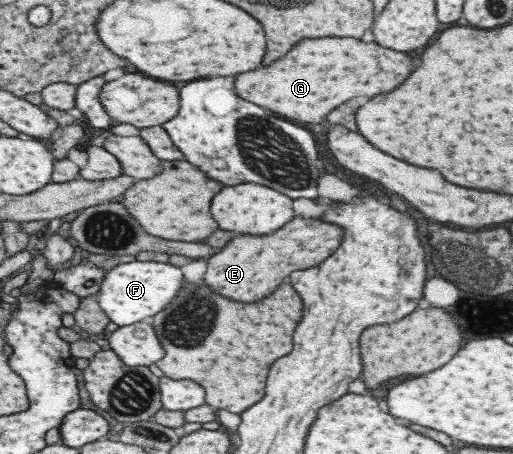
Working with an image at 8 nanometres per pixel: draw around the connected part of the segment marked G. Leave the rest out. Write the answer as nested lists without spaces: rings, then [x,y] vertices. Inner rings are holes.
[[[320,37],[302,39],[286,55],[274,63],[238,73],[234,91],[244,101],[270,109],[282,117],[320,123],[328,111],[352,97],[374,97],[394,89],[412,69],[412,61],[404,53],[382,49],[376,43],[362,43],[352,37]]]

